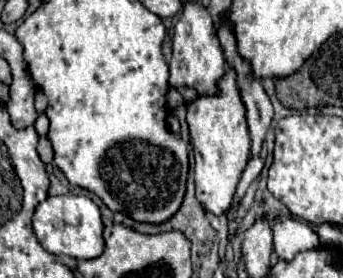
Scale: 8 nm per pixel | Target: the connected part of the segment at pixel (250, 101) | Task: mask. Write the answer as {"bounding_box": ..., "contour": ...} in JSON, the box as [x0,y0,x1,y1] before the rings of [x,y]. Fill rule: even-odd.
{"bounding_box":[217,22,273,158],"contour":[[[225,22],[219,28],[217,38],[223,48],[227,66],[231,70],[235,70],[235,74],[237,74],[237,88],[239,88],[241,100],[245,104],[245,116],[247,116],[247,126],[249,126],[249,136],[251,136],[251,158],[255,158],[255,156],[259,156],[261,144],[271,126],[273,106],[271,106],[265,90],[261,88],[261,82],[253,78],[249,62],[239,56],[237,42],[235,42],[229,22]]]}

